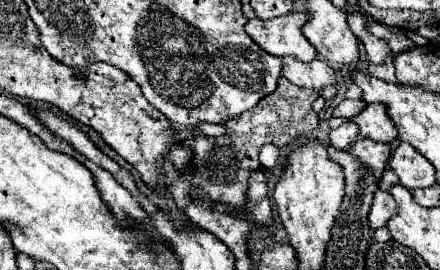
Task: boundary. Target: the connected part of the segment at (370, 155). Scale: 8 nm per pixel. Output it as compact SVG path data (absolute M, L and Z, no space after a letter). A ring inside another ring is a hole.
M357 140L349 148L351 156L359 158L363 162L363 166L367 166L371 170L371 174L377 178L377 182L381 180L381 174L383 174L385 166L387 166L389 150L391 150L391 146L379 144L375 140Z

